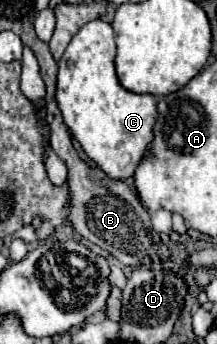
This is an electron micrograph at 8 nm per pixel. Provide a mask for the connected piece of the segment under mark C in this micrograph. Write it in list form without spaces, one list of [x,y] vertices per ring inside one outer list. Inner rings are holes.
[[[96,19],[86,23],[66,47],[58,61],[58,87],[60,111],[72,137],[80,143],[84,153],[110,177],[130,179],[138,163],[152,153],[156,99],[152,95],[138,95],[126,91],[114,69],[116,43],[110,23]]]

